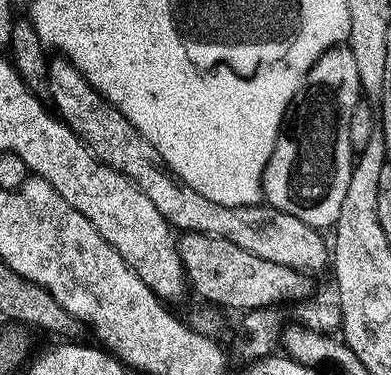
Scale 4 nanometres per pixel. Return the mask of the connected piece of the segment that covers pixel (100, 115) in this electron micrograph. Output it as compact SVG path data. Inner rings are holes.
M55 56L50 59L48 76L49 98L56 106L54 109L58 117L88 145L97 160L101 160L105 165L111 166L112 169L135 182L139 190L151 199L151 203L174 229L182 233L198 232L227 238L227 242L235 242L235 246L243 246L243 250L247 250L247 254L255 254L255 258L267 258L267 262L279 262L280 265L291 266L300 272L318 274L317 272L323 271L324 268L326 271L330 267L331 248L326 237L324 240L321 237L324 235L307 222L299 222L295 214L287 214L283 210L266 206L261 202L247 206L223 206L219 202L211 202L211 198L203 198L199 190L187 186L187 182L183 182L169 168L163 154L159 154L159 150L155 150L155 146L143 134L140 134L135 126L131 125L130 120L117 107L110 104L100 92L97 92L84 74L64 56L58 56L58 58Z

